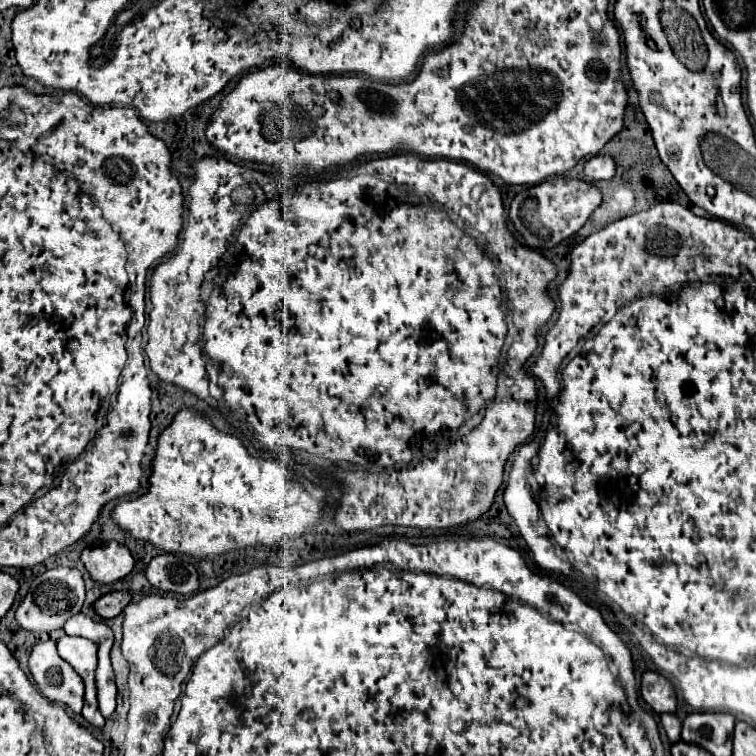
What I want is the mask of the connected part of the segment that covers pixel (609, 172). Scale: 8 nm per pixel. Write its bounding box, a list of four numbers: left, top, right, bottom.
[584,154,616,182]

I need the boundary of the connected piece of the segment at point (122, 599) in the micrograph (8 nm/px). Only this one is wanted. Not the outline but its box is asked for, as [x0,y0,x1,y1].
[94,590,132,618]

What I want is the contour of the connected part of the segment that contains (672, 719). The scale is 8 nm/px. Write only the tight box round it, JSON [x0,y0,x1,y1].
[662,714,682,742]

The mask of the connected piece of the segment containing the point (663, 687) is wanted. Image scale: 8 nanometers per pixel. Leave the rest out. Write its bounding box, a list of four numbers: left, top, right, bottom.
[640,672,676,714]

